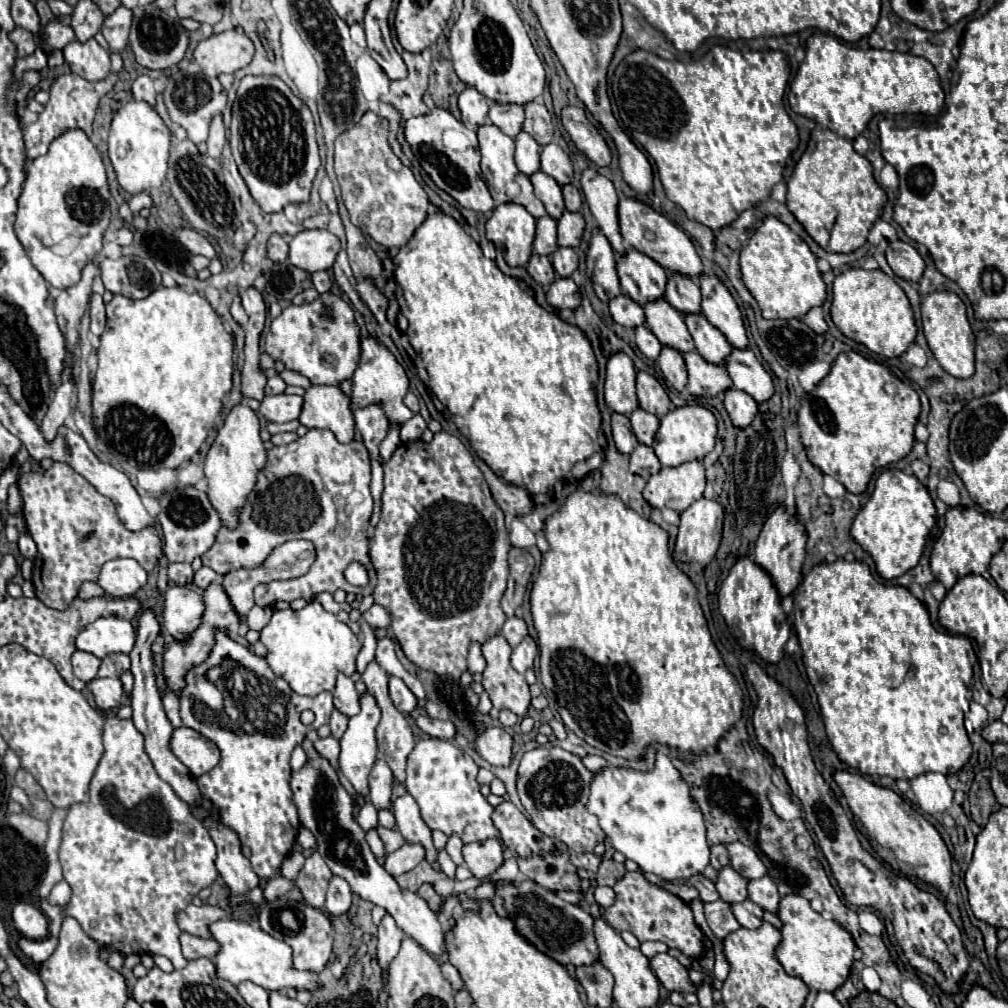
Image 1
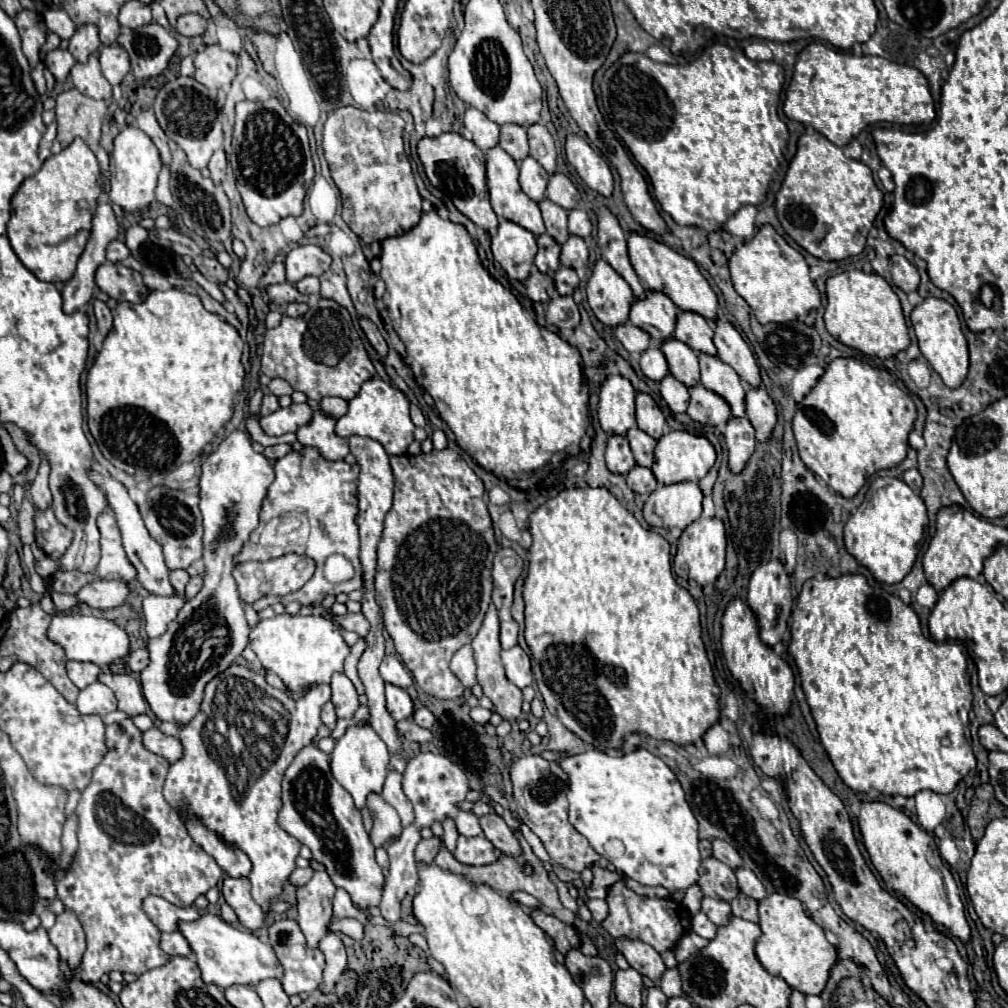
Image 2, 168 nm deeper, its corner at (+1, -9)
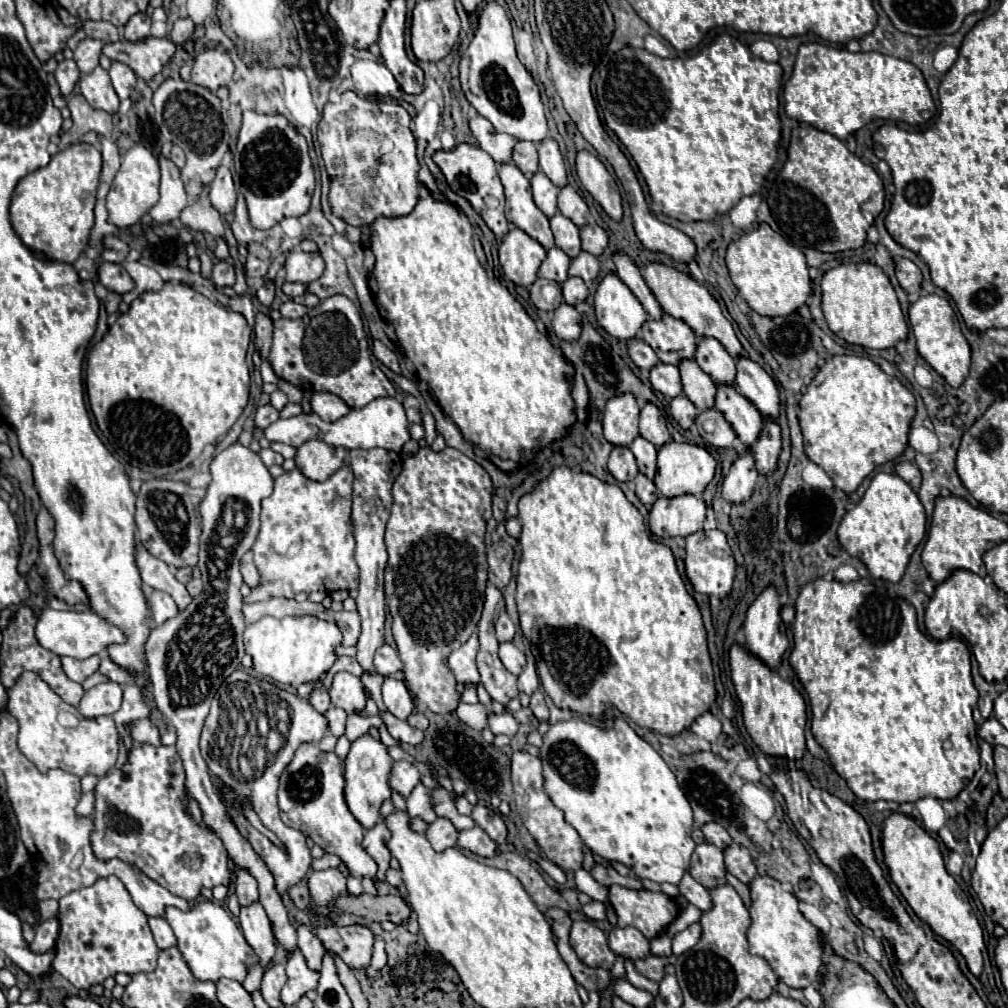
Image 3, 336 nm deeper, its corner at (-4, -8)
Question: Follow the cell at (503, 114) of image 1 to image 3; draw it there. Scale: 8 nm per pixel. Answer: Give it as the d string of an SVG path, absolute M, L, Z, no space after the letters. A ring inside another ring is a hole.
M517 140L513 148L513 162L527 178L531 178L539 170L537 146L529 140Z

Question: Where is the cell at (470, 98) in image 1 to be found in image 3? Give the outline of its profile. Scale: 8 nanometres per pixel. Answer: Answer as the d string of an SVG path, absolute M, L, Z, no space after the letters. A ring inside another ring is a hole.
M473 116L469 120L469 126L471 126L471 132L477 140L477 144L497 162L497 164L503 164L503 162L509 162L511 160L511 152L513 152L513 146L515 146L515 138L509 136L509 134L501 134L493 128L493 124L483 118L483 116Z

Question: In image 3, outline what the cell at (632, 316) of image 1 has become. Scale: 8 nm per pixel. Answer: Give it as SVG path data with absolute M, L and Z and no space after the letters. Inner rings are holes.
M637 336L627 340L627 348L629 348L631 360L633 360L641 370L649 370L651 366L655 366L655 364L659 362L659 358L655 356L653 348L651 348L647 342L643 342L641 338L637 338Z

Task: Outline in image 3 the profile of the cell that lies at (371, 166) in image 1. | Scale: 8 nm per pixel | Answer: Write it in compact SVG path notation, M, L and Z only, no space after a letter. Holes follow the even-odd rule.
M355 92L341 94L337 104L327 104L323 110L323 118L319 122L319 144L325 168L331 178L331 212L345 220L351 226L371 226L377 218L399 218L413 212L415 204L419 202L417 190L417 172L419 162L415 156L415 136L409 128L409 114L399 104L387 102L373 102L367 98L357 96Z

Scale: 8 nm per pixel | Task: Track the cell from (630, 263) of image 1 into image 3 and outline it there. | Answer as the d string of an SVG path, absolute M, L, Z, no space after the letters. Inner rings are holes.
M663 314L659 320L649 318L637 336L655 350L661 362L667 364L679 364L679 360L693 358L695 354L697 338L693 330L683 320L669 314Z

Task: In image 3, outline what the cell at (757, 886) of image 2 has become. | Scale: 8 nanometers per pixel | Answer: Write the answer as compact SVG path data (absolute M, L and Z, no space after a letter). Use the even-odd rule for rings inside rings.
M731 844L729 848L725 848L725 866L727 872L731 872L735 878L739 878L743 884L751 884L757 878L757 868L753 858L749 856L749 852L739 846L739 844Z

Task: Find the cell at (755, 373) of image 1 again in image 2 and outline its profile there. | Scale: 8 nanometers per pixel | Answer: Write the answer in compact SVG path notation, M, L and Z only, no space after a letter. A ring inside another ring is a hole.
M764 387L748 389L746 393L746 417L754 425L756 441L768 441L776 425L776 407Z

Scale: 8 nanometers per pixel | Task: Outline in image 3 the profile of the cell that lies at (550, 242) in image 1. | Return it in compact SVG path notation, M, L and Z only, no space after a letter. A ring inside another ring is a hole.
M553 246L551 250L547 250L547 258L541 262L539 276L547 278L547 280L555 280L561 284L567 280L569 264L571 264L571 258L561 248Z

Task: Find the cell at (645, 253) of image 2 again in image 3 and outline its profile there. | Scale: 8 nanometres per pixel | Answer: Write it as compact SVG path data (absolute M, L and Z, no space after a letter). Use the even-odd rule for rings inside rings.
M661 262L645 264L643 278L667 314L685 320L697 332L697 336L717 338L727 348L727 352L731 352L731 356L739 356L739 352L743 352L743 346L739 344L731 322L723 316L719 302L713 298L713 294L707 290L705 284L699 284L697 280L693 280L685 270L677 270L673 266L661 264Z

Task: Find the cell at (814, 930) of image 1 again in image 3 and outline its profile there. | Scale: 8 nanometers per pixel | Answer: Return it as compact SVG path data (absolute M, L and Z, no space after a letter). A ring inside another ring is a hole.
M759 876L749 884L751 890L751 926L747 930L749 952L767 960L777 978L791 988L807 988L817 984L823 966L821 932L799 910L799 900L793 892L785 890L777 880Z

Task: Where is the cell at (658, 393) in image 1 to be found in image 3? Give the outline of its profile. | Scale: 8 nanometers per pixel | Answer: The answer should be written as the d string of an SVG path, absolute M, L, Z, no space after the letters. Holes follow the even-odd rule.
M645 402L645 406L641 408L641 420L639 420L639 434L643 438L647 438L649 442L653 442L657 448L667 444L671 440L669 432L667 432L667 424L663 414L659 412L659 408L653 402Z

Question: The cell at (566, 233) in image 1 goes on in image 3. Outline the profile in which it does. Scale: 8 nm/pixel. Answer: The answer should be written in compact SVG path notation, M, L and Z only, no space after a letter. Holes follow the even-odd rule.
M581 252L577 258L571 260L571 266L569 266L569 274L571 276L579 276L583 278L585 282L589 280L595 280L599 276L599 260L589 254L589 252Z

